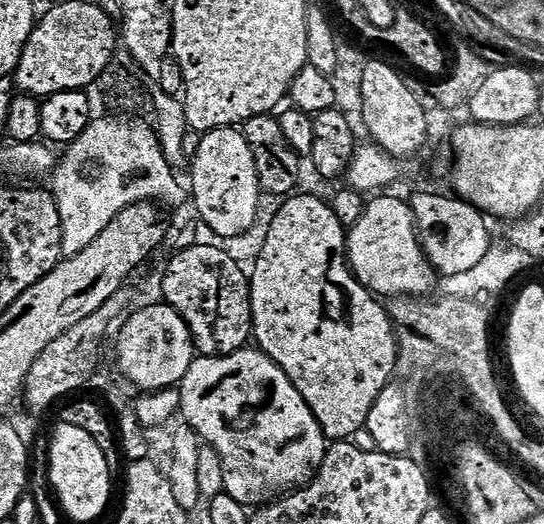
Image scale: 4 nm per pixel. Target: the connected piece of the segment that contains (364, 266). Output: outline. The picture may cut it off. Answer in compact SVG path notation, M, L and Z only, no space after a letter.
M381 194L370 199L365 205L363 214L355 226L347 232L347 263L353 269L353 275L364 288L376 294L378 297L398 296L401 293L408 293L411 297L420 297L421 292L431 289L435 284L435 269L425 256L425 249L422 248L417 235L412 207L393 196Z

